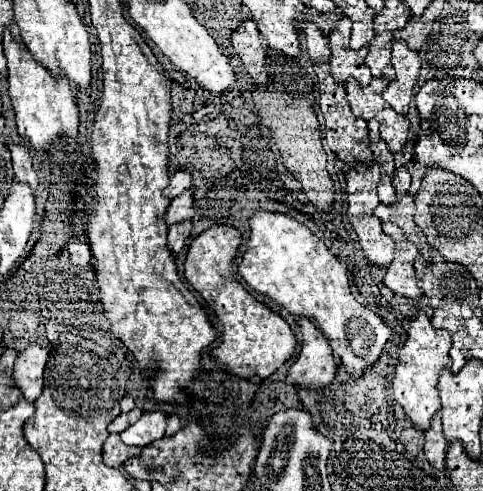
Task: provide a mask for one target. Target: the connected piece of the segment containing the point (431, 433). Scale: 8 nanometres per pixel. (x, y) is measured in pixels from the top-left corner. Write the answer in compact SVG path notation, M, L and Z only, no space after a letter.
M440 414L434 416L430 428L424 432L424 454L428 458L428 462L436 468L444 468L444 456L446 456L446 448L448 442L442 434L442 424L440 424Z

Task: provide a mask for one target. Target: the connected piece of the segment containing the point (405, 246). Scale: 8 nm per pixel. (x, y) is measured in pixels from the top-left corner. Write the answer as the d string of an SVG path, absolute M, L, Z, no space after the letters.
M382 222L382 230L384 234L388 234L390 238L394 238L396 244L396 252L392 262L386 268L386 276L384 276L384 284L400 296L406 298L422 298L422 290L416 284L416 276L414 276L414 258L418 254L418 248L406 240L406 236L402 234L402 230L392 224L392 222Z

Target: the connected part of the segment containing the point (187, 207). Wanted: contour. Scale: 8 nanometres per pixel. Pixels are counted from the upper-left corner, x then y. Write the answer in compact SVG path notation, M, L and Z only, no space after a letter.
M192 190L182 192L178 198L172 200L168 212L166 212L166 224L190 220L194 216L194 200L192 200Z

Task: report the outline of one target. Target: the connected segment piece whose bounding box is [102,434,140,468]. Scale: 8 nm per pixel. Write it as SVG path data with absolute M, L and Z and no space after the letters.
M110 434L108 440L104 442L104 450L102 450L104 464L110 466L110 468L120 468L126 460L130 460L130 458L134 458L138 454L140 454L140 448L124 446L120 442L120 434Z

